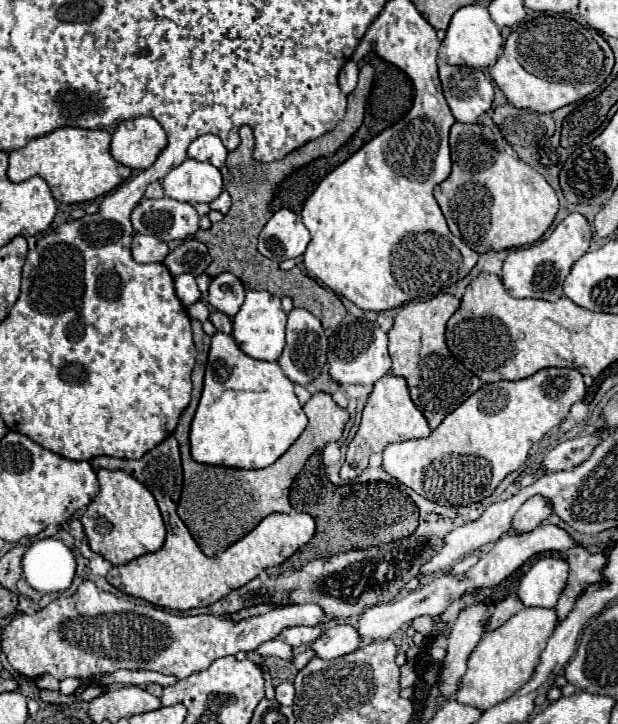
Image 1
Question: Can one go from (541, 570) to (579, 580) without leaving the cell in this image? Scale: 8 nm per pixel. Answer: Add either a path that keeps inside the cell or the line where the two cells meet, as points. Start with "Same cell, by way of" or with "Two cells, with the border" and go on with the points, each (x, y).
Two cells, with the border (555, 609), (556, 605), (558, 604), (560, 595), (562, 595), (564, 589), (566, 588), (569, 579), (569, 572), (571, 571), (568, 560), (565, 557)

